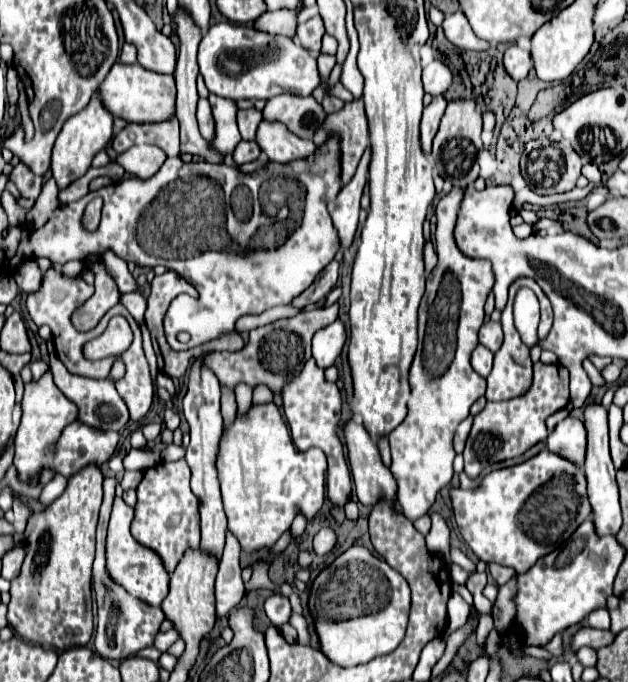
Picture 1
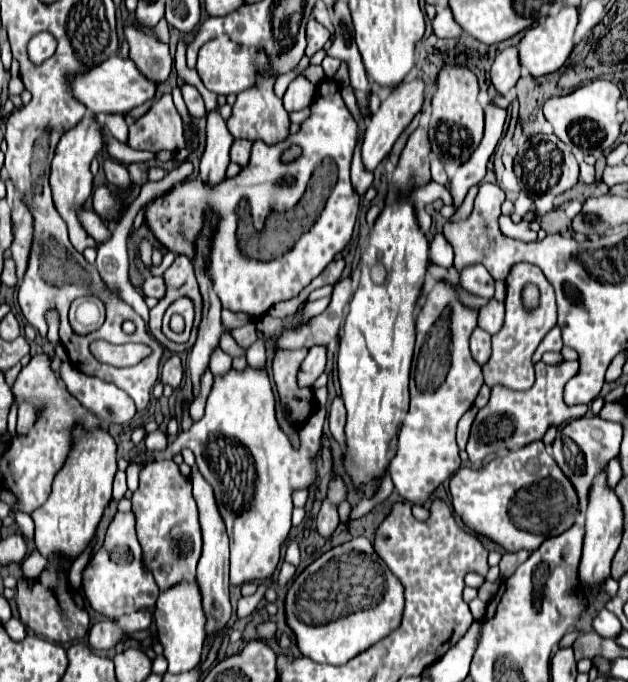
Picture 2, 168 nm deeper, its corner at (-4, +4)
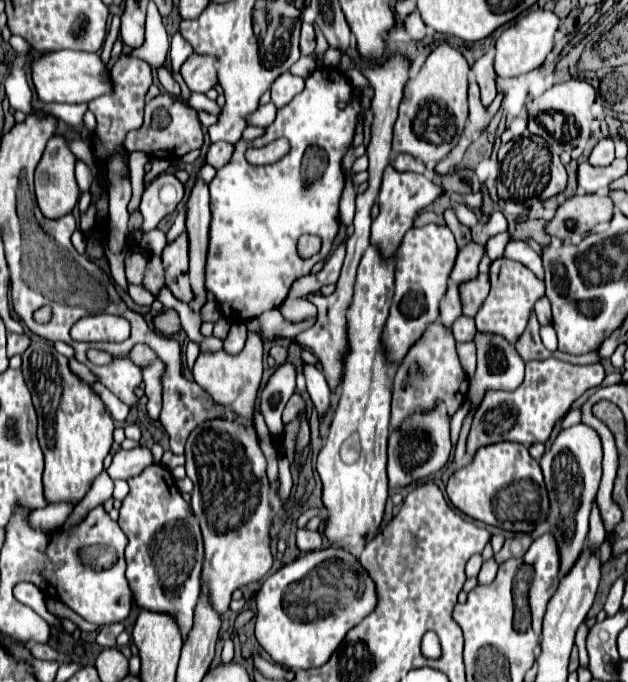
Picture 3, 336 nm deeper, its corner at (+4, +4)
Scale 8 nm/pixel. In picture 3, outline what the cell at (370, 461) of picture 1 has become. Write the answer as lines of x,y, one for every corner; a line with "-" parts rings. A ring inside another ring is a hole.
304,364
302,374
306,378
306,390
308,390
318,414
322,416
330,406
330,390
328,390
326,378
320,370
316,370
314,364

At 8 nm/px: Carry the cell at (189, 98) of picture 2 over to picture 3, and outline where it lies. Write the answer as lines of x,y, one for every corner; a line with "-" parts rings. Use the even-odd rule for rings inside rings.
158,68
156,70
156,74
158,74
158,82
160,82
160,86
168,92
168,94
172,94
172,96
180,96
180,84
172,78
172,74
166,70
166,68

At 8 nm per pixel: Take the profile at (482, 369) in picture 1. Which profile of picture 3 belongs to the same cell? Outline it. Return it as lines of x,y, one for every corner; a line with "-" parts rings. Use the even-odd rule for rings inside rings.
458,316
452,324
452,334
454,334
454,340
456,342
470,342
476,334
476,324
474,324
474,318
470,316

